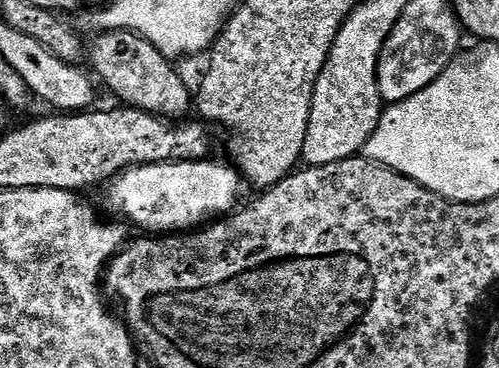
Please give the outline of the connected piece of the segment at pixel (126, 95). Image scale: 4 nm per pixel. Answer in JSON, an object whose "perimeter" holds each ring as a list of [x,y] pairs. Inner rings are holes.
{"perimeter":[[[106,30],[98,33],[97,38],[87,50],[88,61],[93,61],[92,73],[105,81],[105,86],[118,98],[118,103],[135,110],[145,110],[149,114],[156,114],[158,118],[167,118],[170,120],[181,120],[186,117],[185,114],[191,110],[191,90],[189,86],[181,79],[181,74],[176,70],[174,63],[166,58],[163,51],[155,48],[144,38],[142,34],[135,34],[132,30]]]}

